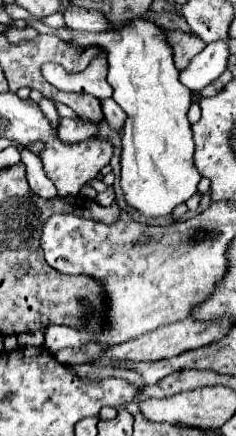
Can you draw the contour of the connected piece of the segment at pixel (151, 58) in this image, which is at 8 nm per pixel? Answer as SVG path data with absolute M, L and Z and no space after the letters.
M133 18L127 30L106 31L100 33L74 30L67 26L61 28L49 27L39 22L27 21L40 34L58 36L60 39L77 46L100 45L109 52L109 76L107 82L113 88L113 100L123 108L127 120L121 130L121 188L125 194L125 202L141 212L147 218L169 216L179 204L187 202L195 192L201 180L201 174L193 162L195 142L191 124L187 120L187 110L191 106L191 92L187 86L179 82L179 70L173 64L171 46L167 46L167 30L153 20Z

